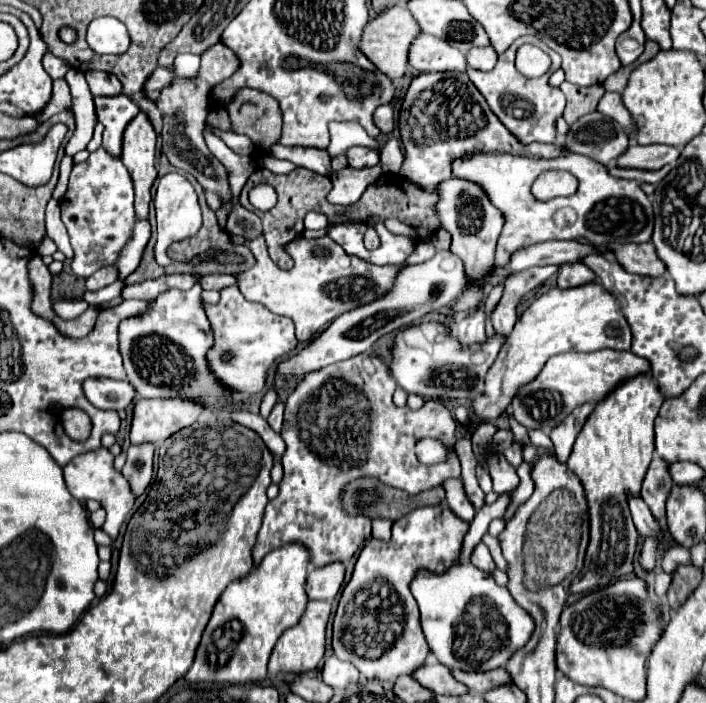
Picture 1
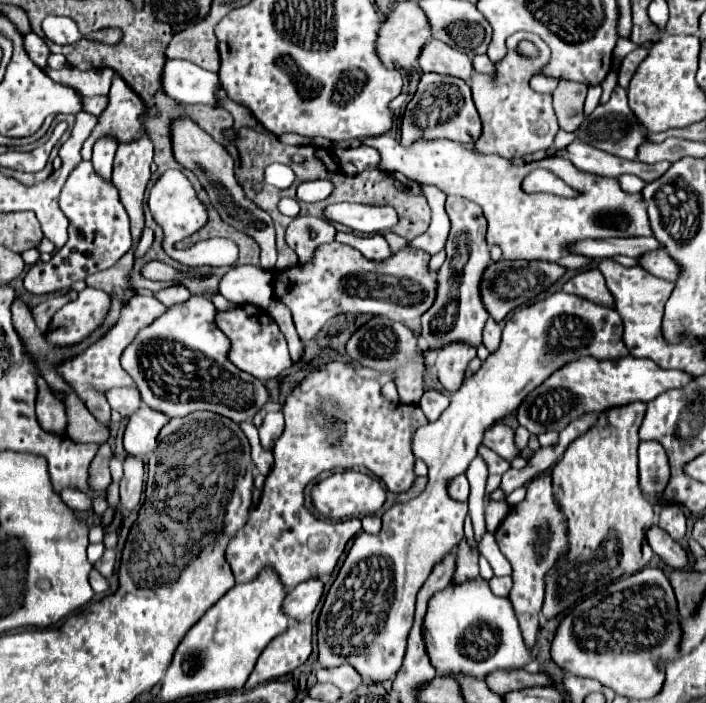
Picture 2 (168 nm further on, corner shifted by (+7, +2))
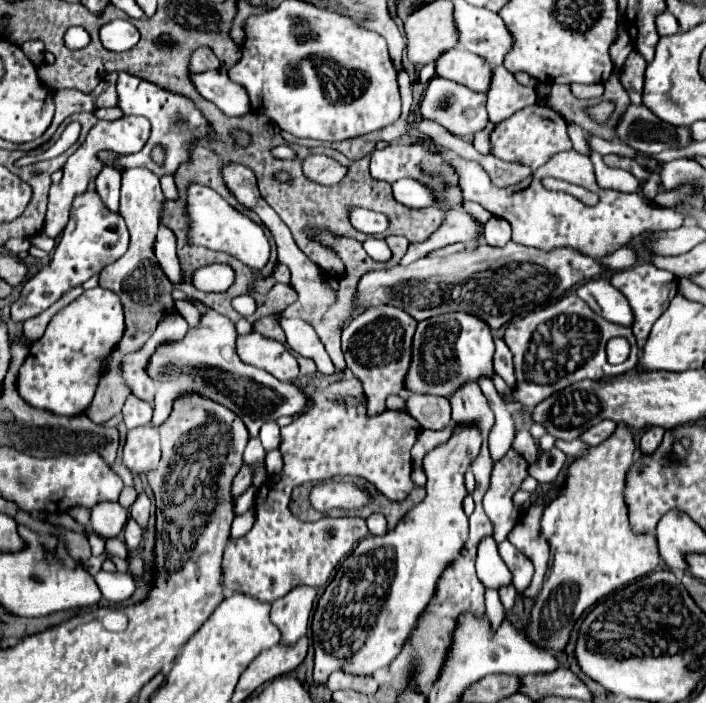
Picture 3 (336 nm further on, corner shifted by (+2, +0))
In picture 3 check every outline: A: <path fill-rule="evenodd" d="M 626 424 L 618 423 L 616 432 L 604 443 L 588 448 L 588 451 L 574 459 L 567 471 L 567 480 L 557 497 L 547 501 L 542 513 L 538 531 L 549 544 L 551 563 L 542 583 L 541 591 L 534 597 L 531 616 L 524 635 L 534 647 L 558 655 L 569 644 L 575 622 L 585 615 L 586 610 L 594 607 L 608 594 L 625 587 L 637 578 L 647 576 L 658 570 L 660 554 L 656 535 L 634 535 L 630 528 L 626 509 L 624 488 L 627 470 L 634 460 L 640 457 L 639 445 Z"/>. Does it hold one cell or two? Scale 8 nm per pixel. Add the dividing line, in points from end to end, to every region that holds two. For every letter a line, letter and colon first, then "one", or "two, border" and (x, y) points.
A: one

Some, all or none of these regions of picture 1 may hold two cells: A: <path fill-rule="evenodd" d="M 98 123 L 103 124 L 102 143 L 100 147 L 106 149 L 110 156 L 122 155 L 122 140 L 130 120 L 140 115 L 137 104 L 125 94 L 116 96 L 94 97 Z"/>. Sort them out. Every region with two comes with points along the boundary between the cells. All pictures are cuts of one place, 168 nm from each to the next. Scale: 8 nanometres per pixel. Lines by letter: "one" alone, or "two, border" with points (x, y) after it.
A: one

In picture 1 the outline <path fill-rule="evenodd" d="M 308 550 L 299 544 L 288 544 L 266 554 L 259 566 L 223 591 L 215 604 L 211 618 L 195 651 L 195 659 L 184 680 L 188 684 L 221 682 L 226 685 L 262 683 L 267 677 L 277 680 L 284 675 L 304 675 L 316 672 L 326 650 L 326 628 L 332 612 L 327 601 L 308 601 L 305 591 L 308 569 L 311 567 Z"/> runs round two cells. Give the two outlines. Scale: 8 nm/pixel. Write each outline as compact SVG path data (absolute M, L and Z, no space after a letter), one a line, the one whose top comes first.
M288 544L266 554L259 566L241 580L236 580L223 591L215 604L211 618L195 651L195 659L184 680L188 684L221 682L226 685L262 683L268 677L268 660L283 631L296 626L305 613L308 596L305 591L308 569L311 567L308 550L299 544Z
M308 601L305 613L296 626L283 631L273 647L268 660L268 679L277 680L284 675L304 675L316 672L326 650L326 628L332 612L331 603L327 601Z

